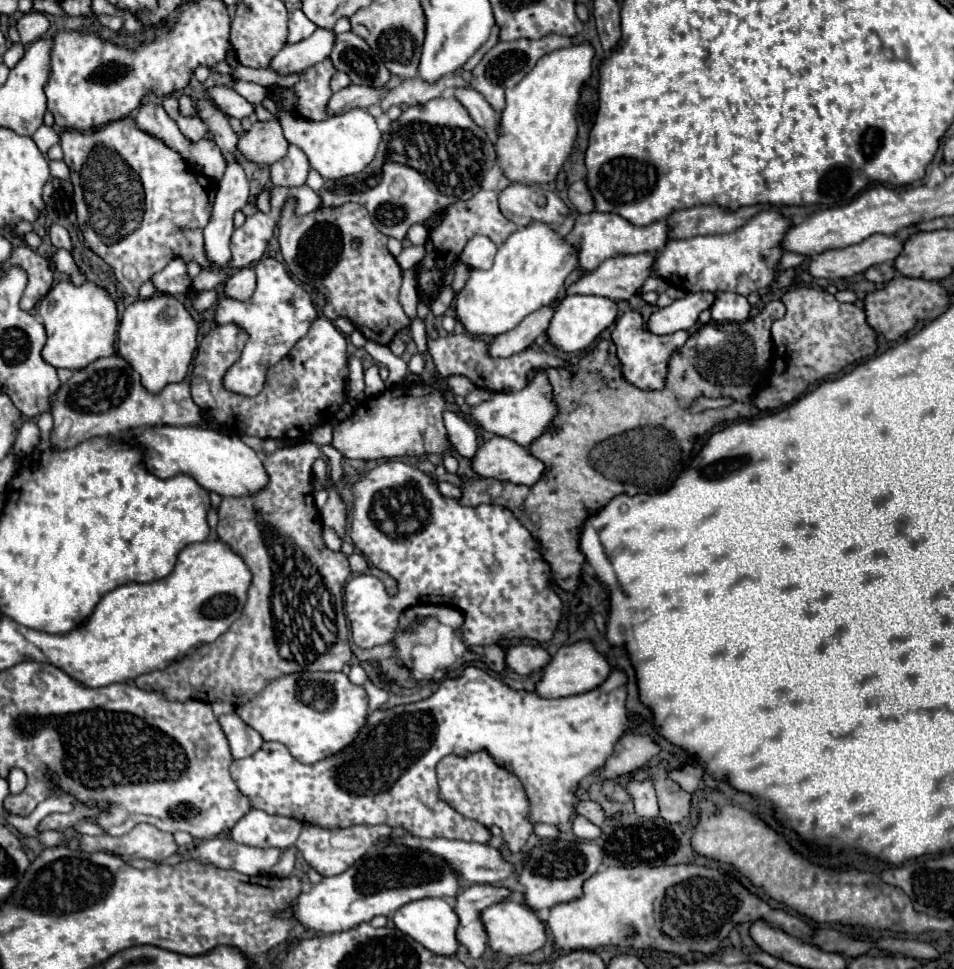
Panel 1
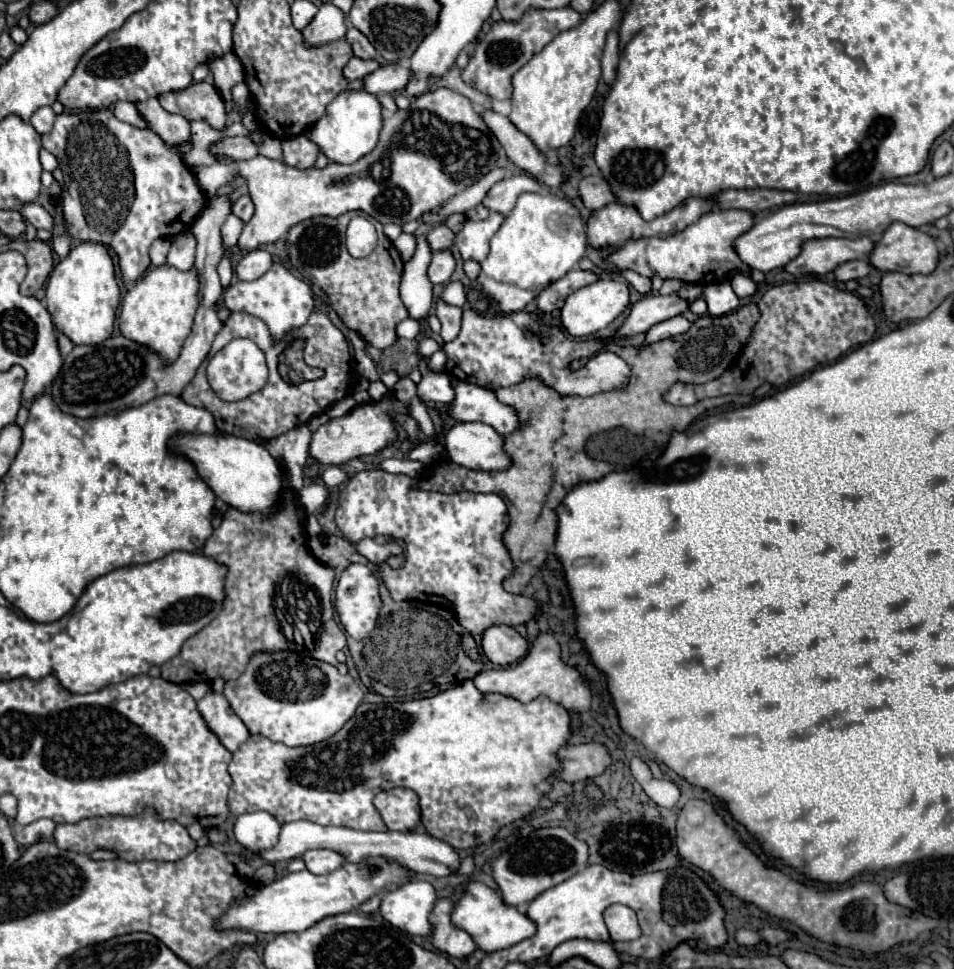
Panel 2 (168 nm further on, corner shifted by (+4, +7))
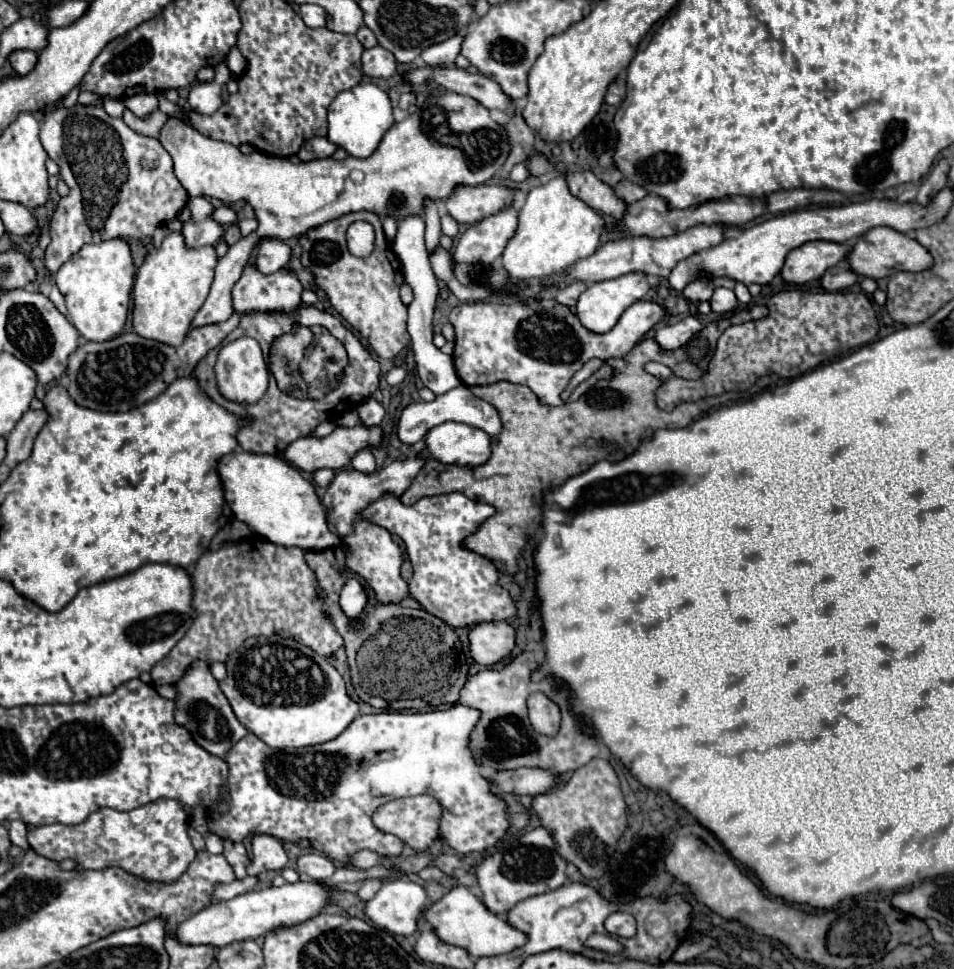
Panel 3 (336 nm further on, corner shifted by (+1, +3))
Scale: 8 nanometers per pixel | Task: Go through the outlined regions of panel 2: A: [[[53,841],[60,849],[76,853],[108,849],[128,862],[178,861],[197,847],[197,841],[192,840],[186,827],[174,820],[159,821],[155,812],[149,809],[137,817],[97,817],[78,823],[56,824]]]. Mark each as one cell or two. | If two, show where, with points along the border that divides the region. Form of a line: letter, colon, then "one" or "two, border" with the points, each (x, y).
A: one

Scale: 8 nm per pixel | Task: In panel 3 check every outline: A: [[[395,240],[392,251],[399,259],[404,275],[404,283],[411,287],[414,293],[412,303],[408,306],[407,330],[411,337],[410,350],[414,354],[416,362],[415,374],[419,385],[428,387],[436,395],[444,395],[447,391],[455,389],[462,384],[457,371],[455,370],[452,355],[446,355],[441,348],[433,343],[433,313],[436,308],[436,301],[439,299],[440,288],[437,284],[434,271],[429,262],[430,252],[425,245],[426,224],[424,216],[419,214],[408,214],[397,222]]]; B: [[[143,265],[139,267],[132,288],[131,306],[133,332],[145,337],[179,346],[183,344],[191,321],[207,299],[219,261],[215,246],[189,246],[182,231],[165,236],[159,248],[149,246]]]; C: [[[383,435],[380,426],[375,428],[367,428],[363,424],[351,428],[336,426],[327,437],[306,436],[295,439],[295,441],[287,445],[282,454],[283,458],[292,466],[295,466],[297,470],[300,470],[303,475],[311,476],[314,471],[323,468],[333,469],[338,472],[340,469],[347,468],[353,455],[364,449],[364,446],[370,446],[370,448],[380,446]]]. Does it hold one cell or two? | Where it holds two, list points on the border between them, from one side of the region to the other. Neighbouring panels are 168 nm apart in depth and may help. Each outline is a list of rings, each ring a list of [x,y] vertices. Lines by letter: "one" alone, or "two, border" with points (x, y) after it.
A: one
B: one
C: one

